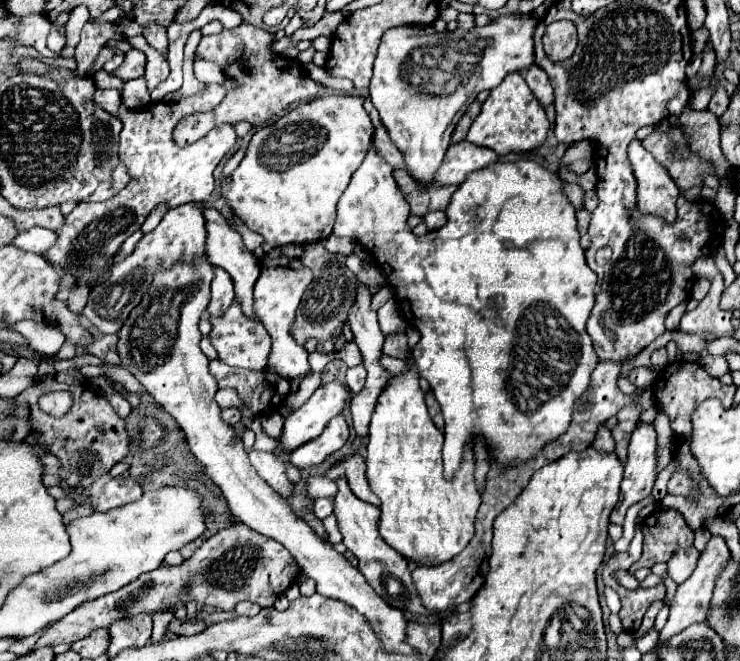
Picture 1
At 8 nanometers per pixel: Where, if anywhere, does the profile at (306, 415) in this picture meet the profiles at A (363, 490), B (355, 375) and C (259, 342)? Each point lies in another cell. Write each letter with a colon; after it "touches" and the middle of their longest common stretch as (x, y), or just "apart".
A: apart
B: touches (348, 387)
C: apart

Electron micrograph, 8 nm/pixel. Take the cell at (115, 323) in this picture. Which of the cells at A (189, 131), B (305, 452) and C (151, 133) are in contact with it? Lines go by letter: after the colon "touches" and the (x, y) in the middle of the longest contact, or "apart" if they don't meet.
A: apart
B: apart
C: touches (185, 203)

